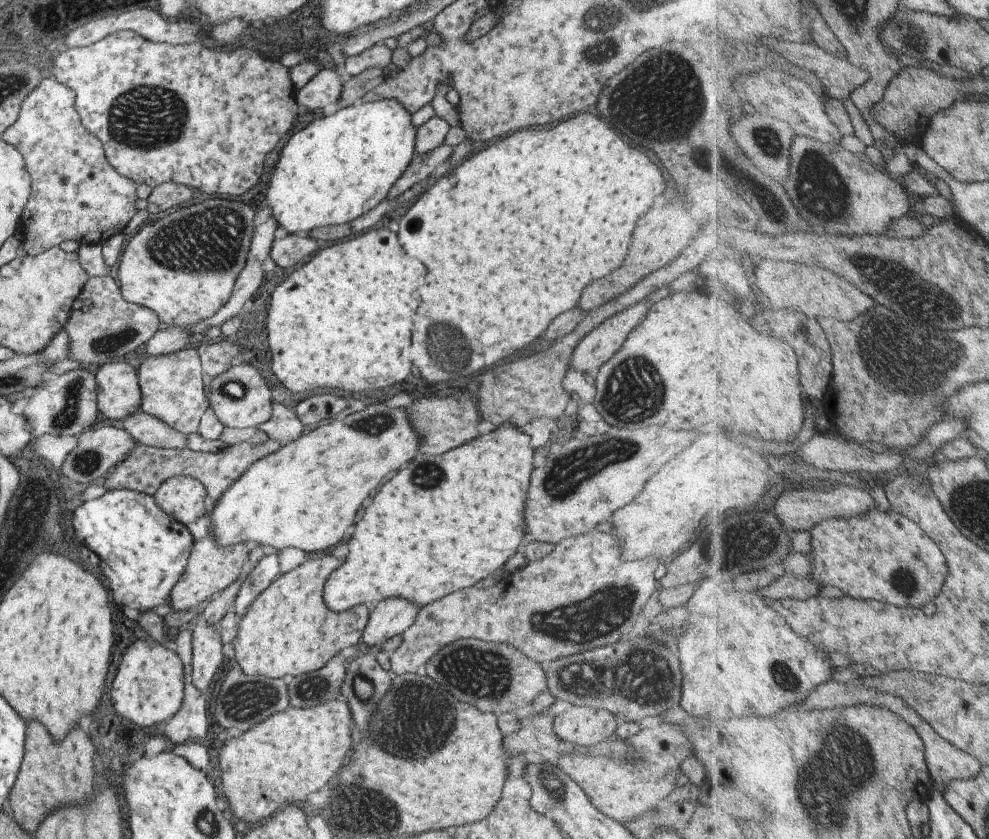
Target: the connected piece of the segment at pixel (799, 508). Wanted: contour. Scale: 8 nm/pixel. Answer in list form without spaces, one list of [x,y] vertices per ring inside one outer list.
[[[842,485],[836,490],[823,492],[820,486],[809,490],[795,490],[795,492],[783,492],[776,500],[774,513],[783,523],[789,536],[793,536],[795,531],[809,531],[817,526],[820,521],[835,517],[859,516],[875,508],[875,500],[871,496],[870,490],[851,485]]]

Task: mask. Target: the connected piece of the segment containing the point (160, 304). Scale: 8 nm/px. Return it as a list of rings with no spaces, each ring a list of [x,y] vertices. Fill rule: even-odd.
[[[209,198],[143,223],[127,237],[114,268],[123,300],[151,309],[168,325],[189,327],[215,314],[231,296],[253,236],[253,210],[237,200]]]

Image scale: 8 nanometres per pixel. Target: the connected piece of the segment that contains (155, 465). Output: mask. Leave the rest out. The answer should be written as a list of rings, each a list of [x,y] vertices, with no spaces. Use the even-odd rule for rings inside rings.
[[[268,439],[262,444],[256,445],[250,443],[231,444],[216,452],[208,453],[192,451],[186,447],[162,449],[137,443],[124,459],[113,466],[112,471],[104,478],[103,486],[105,490],[130,488],[153,496],[156,488],[164,480],[179,475],[191,476],[204,486],[207,510],[210,510],[216,498],[226,490],[231,481],[234,481],[250,464],[275,452],[279,447],[277,441]]]

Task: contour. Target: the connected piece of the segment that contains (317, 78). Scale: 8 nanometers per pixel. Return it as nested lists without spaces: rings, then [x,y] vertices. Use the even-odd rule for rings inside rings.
[[[321,67],[303,88],[295,92],[296,104],[305,106],[307,110],[336,104],[342,81],[335,70]]]

